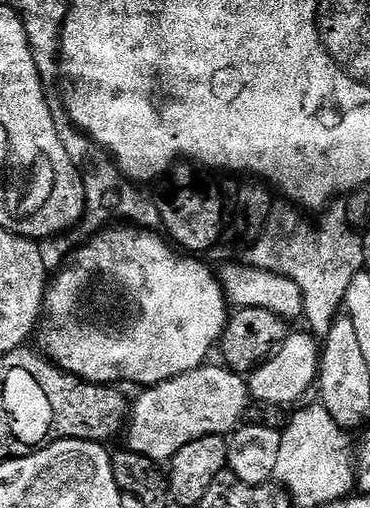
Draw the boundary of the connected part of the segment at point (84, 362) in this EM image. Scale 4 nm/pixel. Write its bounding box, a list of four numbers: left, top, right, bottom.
[37,224,229,388]

